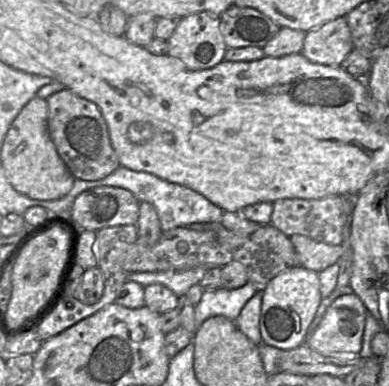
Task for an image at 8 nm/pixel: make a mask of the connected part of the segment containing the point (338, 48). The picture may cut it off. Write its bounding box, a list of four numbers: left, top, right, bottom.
[301,16,353,66]

